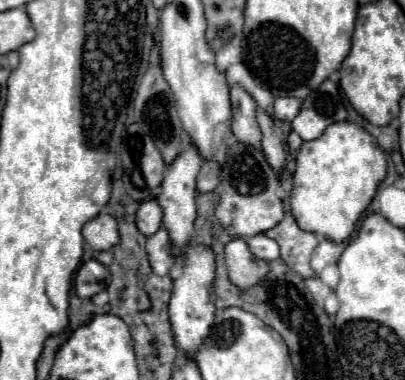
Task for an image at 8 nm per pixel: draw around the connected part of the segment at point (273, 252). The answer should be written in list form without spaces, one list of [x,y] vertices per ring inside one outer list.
[[[266,234],[252,236],[252,238],[248,238],[246,242],[248,242],[248,246],[250,246],[252,254],[254,254],[254,256],[260,256],[262,260],[268,260],[268,262],[270,262],[270,260],[280,258],[280,248],[278,248],[276,240],[268,238]]]

